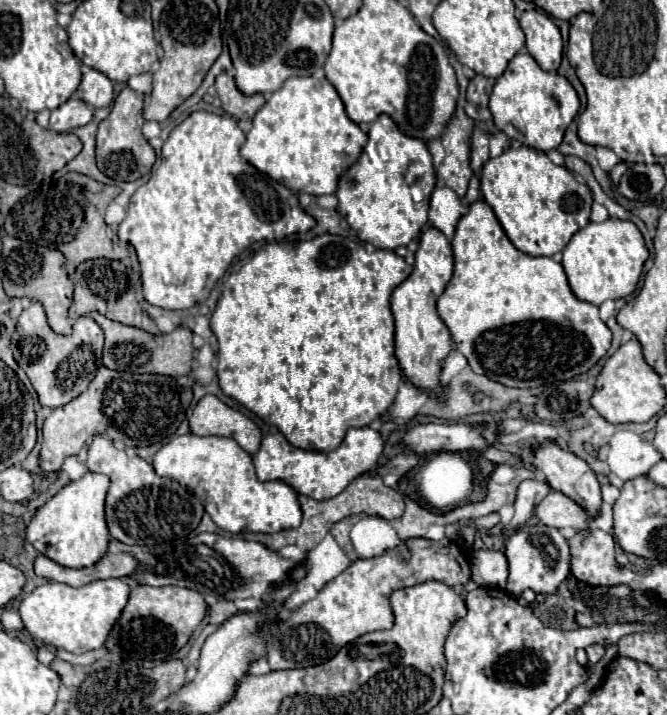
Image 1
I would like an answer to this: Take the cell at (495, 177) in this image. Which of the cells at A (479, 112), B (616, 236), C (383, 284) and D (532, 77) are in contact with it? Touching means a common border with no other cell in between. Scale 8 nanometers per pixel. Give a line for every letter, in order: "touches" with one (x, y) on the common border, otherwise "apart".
A: apart
B: touches (573, 235)
C: apart
D: touches (535, 148)

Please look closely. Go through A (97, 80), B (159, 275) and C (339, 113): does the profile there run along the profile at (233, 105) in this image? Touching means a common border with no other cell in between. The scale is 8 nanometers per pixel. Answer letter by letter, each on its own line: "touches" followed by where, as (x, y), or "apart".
A: apart
B: touches (232, 115)
C: touches (260, 107)

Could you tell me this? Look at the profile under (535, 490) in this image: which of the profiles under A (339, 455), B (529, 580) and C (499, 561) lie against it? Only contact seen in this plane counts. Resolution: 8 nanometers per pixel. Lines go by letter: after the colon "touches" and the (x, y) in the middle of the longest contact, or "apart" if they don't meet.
A: apart
B: touches (517, 528)
C: apart

